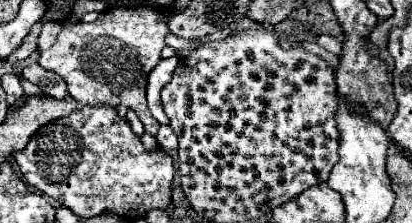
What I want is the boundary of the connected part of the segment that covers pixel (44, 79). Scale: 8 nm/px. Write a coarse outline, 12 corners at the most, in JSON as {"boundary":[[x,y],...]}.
{"boundary":[[39,63],[21,75],[53,99],[67,97],[67,85],[55,71]]}

